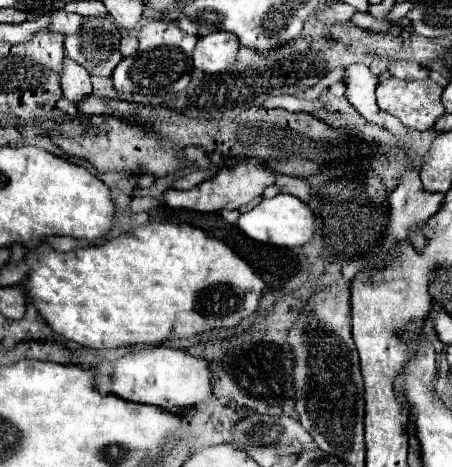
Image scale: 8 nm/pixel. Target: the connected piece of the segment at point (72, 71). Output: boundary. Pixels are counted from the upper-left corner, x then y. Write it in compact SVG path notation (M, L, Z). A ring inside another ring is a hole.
M70 58L64 60L64 72L62 72L62 94L68 98L72 104L82 102L92 94L92 84L90 84L90 74Z

